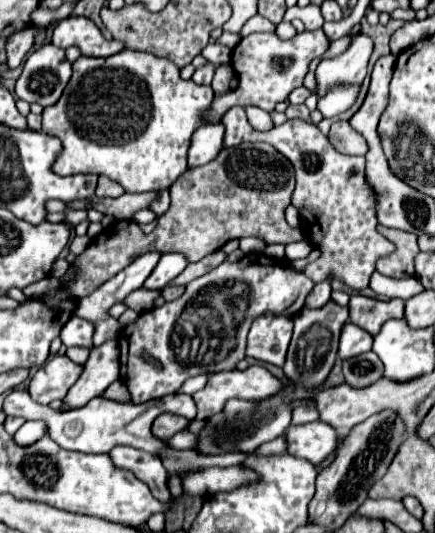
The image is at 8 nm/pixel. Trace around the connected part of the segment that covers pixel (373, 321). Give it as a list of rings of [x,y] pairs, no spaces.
[[[353,295],[349,299],[349,321],[359,325],[371,335],[377,335],[385,321],[403,317],[403,307],[405,307],[403,299],[377,301],[371,297]]]

